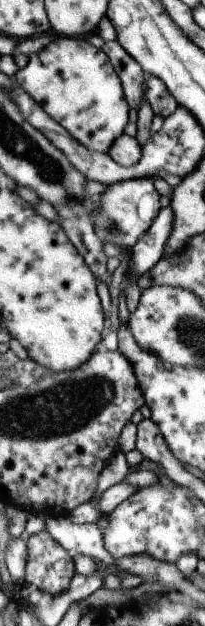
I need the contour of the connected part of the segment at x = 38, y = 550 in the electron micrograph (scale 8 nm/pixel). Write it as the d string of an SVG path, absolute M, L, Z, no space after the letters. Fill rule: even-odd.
M46 529L27 537L27 547L25 580L52 597L67 591L76 575L74 556Z

